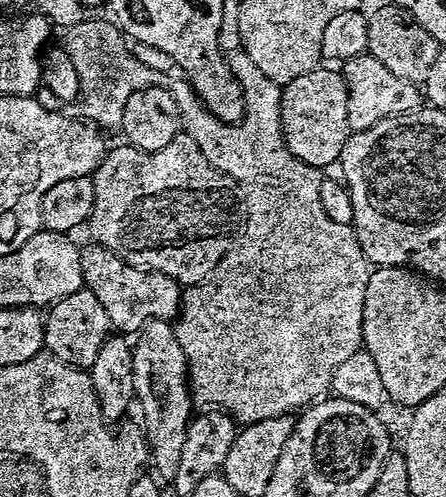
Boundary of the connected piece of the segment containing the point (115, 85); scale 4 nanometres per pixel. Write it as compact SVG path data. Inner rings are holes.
M87 16L79 24L68 27L64 31L63 48L67 56L71 56L75 72L79 72L80 117L98 128L117 128L121 124L127 96L148 86L165 86L167 80L157 70L170 69L171 63L164 52L159 48L151 48L151 44L133 42L130 46L121 27L108 17L105 18ZM128 45L133 48L134 55Z

